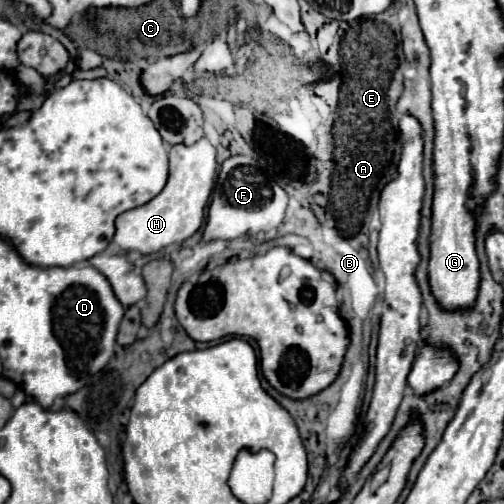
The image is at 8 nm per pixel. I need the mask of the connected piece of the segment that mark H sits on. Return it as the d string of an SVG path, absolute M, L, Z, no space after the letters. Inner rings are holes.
M202 137L194 145L172 145L170 147L170 177L166 187L142 207L124 211L116 219L114 241L124 251L152 253L172 243L180 243L192 237L204 223L204 213L210 201L210 193L216 181L216 149Z

